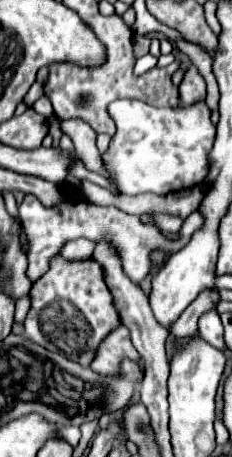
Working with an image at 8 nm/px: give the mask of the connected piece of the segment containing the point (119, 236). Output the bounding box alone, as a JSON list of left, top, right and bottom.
[20,191,202,283]

